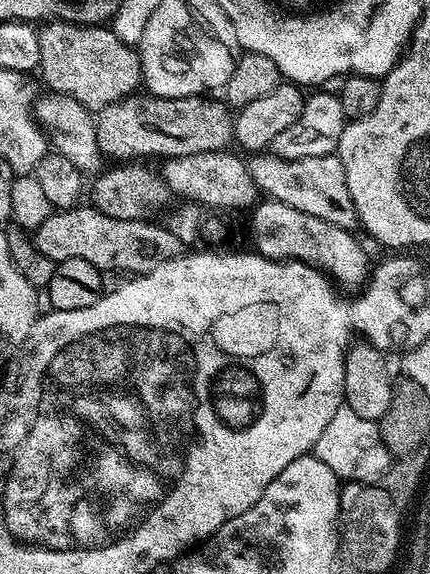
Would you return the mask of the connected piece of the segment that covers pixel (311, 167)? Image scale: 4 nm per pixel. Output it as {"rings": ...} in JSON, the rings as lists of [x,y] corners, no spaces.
{"rings":[[[255,154],[250,157],[249,167],[255,184],[264,193],[269,192],[270,199],[280,200],[305,214],[313,214],[313,218],[321,218],[338,228],[355,230],[360,227],[359,214],[345,182],[345,166],[341,166],[337,154],[291,161],[270,154]]]}

